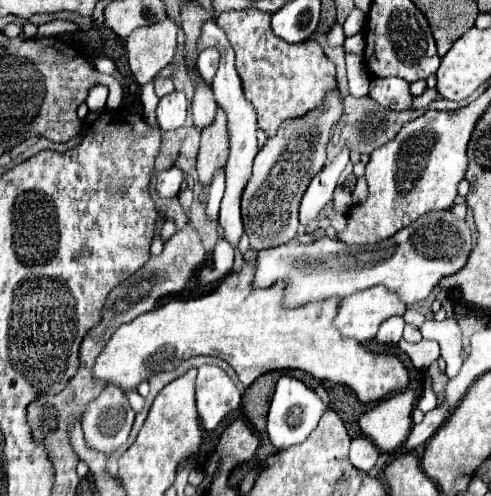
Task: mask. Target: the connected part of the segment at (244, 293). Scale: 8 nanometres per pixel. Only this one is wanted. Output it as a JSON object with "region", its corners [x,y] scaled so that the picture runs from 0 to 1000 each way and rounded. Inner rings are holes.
{"region":[[[501,530],[501,538],[493,542],[489,554],[464,554],[432,591],[411,595],[411,599],[403,599],[403,603],[387,603],[387,607],[346,607],[346,611],[338,611],[338,615],[330,615],[330,619],[318,619],[318,623],[301,627],[301,631],[289,631],[289,635],[281,635],[273,647],[265,647],[265,651],[257,651],[257,655],[248,655],[248,659],[240,659],[236,671],[232,671],[232,675],[224,679],[224,688],[216,692],[216,700],[208,704],[208,712],[196,720],[196,732],[191,732],[191,740],[187,740],[187,764],[191,764],[191,768],[204,768],[204,772],[212,772],[212,776],[236,776],[236,780],[248,784],[253,792],[261,792],[261,788],[277,788],[281,776],[285,776],[289,768],[305,764],[305,760],[318,756],[318,752],[354,748],[371,728],[379,728],[379,724],[387,724],[387,720],[399,720],[399,716],[436,716],[436,720],[456,724],[456,728],[481,748],[485,764],[489,764],[501,780],[505,780],[517,764],[525,764],[530,756],[538,756],[542,748],[558,748],[558,744],[611,744],[611,748],[631,752],[631,756],[644,760],[644,764],[668,764],[668,768],[676,768],[676,772],[697,772],[697,776],[713,780],[713,784],[729,796],[729,804],[733,804],[737,813],[774,808],[774,804],[782,804],[782,800],[790,800],[790,796],[802,796],[802,792],[811,792],[811,788],[823,788],[823,784],[831,780],[831,768],[835,768],[831,744],[819,736],[819,728],[815,728],[807,716],[794,716],[794,712],[786,712],[786,716],[758,712],[758,708],[741,704],[729,688],[705,688],[705,683],[697,683],[697,679],[680,667],[676,643],[680,643],[680,635],[684,635],[684,627],[688,627],[688,603],[672,603],[672,607],[656,607],[656,611],[631,611],[631,615],[619,615],[619,619],[587,623],[587,627],[582,627],[582,623],[570,615],[570,611],[574,611],[574,579],[562,575],[558,583],[513,587],[513,583],[509,583],[513,550],[517,550],[517,538],[513,538],[509,530]]]}

